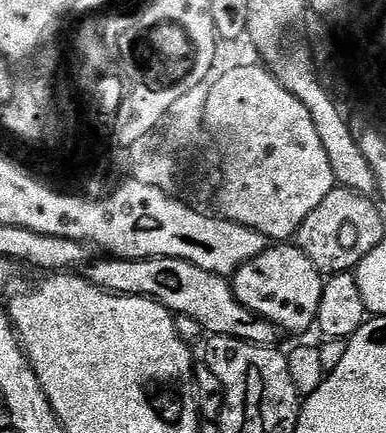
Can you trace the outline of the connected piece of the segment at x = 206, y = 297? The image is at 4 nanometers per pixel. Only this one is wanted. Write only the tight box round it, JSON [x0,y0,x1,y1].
[83,256,279,347]

